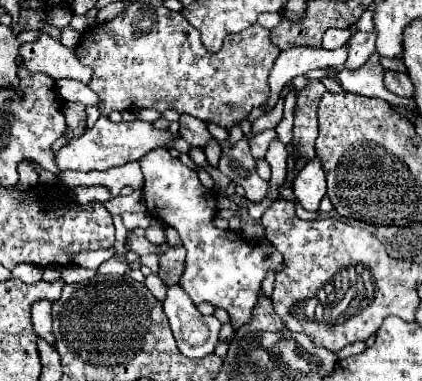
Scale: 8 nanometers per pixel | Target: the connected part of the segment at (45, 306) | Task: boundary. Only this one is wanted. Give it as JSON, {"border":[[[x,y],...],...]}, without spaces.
{"border":[[[41,300],[39,304],[33,304],[31,316],[33,316],[33,328],[35,328],[35,332],[45,342],[49,342],[53,346],[55,344],[55,336],[51,332],[51,302],[49,300]]]}

